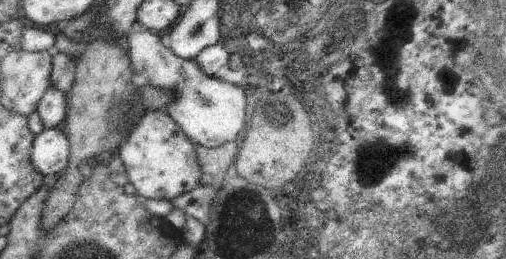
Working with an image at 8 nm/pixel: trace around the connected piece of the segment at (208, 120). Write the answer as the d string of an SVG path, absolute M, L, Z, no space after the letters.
M132 30L128 34L128 45L130 46L129 58L133 72L144 75L150 81L150 86L172 90L175 93L176 97L165 109L165 113L180 126L185 136L195 145L198 144L206 148L218 148L222 144L234 140L241 133L245 125L246 92L232 82L234 76L230 76L228 82L226 82L224 78L219 80L215 75L206 74L195 60L184 60L176 56L170 48L166 48L162 44L158 34L152 31Z

